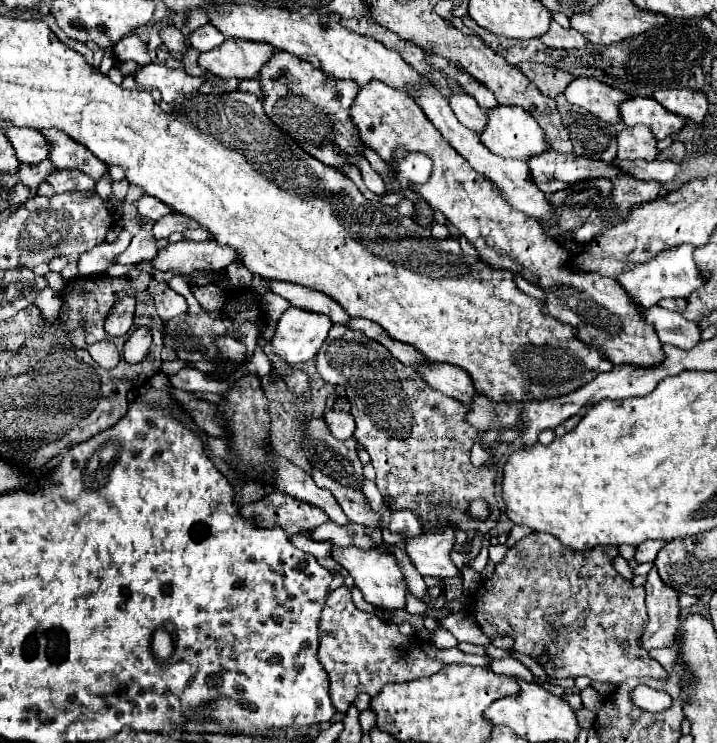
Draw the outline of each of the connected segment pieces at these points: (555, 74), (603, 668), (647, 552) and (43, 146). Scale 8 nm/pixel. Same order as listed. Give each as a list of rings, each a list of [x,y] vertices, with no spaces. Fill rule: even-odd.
[[[522,63],[520,71],[548,97],[556,97],[558,93],[564,93],[566,85],[572,81],[572,75],[542,63]]]
[[[532,533],[516,541],[506,557],[496,565],[492,579],[484,581],[468,603],[468,613],[476,619],[478,627],[492,639],[510,635],[516,639],[514,651],[526,653],[534,661],[542,655],[548,657],[544,669],[550,677],[580,677],[586,675],[592,681],[610,681],[614,685],[628,677],[652,677],[666,679],[666,669],[654,661],[646,649],[640,647],[646,613],[646,591],[634,587],[614,569],[614,557],[618,546],[596,546],[590,551],[570,551],[558,545],[558,539],[546,533]]]
[[[644,541],[638,545],[634,559],[638,563],[646,563],[646,561],[654,561],[656,553],[666,545],[666,541]]]
[[[10,127],[6,129],[6,135],[16,149],[18,161],[22,163],[40,163],[50,157],[50,143],[38,129],[26,129],[26,127]]]

